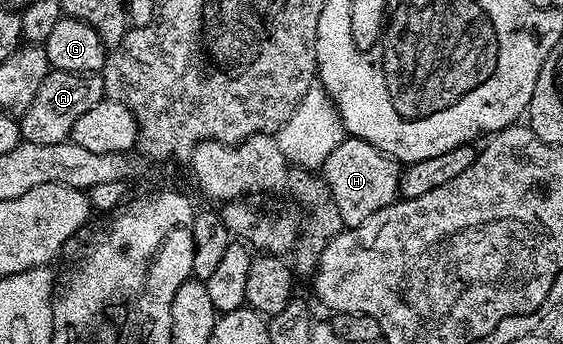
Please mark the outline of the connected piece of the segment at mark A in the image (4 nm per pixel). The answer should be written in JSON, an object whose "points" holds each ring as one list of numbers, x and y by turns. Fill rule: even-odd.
{"points":[[51,70,48,76,40,84,32,104,20,115,20,138,21,141,32,144,60,144,70,137,72,124,88,112,95,102,103,97,102,83,91,80,89,77,72,72,60,72]]}

